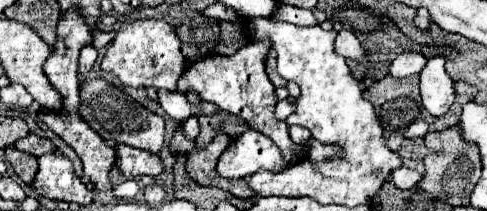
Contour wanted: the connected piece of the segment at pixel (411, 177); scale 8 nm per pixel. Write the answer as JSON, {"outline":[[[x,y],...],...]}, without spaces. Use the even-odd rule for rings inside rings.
{"outline":[[[402,166],[402,168],[398,168],[398,170],[392,172],[392,180],[394,180],[394,184],[396,184],[400,190],[406,190],[406,188],[416,186],[416,184],[420,182],[420,178],[422,178],[422,176],[420,176],[416,170],[410,170],[410,168],[406,168],[406,166]]]}

